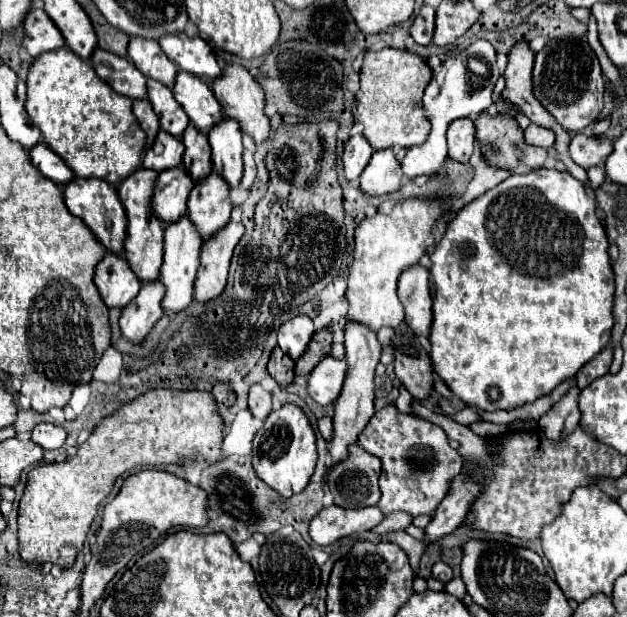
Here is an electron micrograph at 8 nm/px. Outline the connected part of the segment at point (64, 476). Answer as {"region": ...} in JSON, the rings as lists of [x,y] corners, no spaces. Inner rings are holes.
{"region":[[[154,389],[96,425],[74,457],[62,463],[34,467],[20,499],[18,531],[20,557],[30,565],[58,565],[70,569],[96,517],[98,505],[108,497],[114,481],[132,467],[156,467],[182,459],[216,461],[222,447],[222,417],[206,391]]]}

